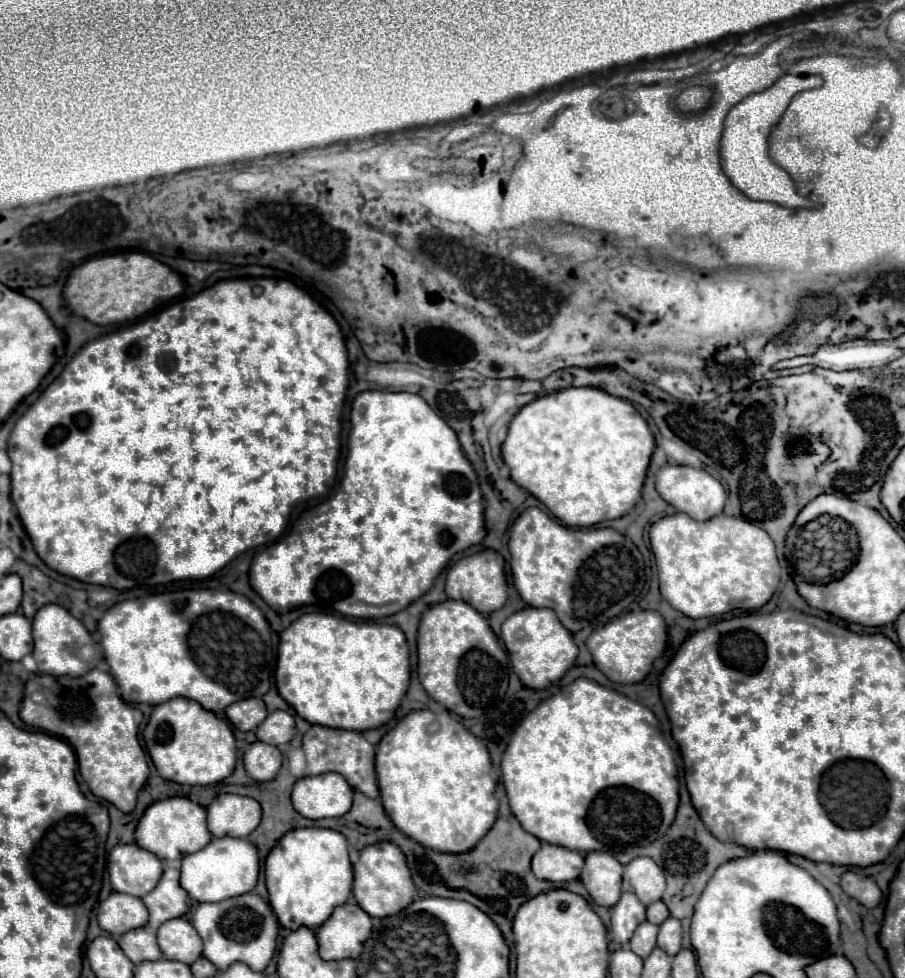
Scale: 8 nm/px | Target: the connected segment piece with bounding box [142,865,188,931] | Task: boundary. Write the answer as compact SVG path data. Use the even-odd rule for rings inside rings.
M166 865L158 885L142 901L150 913L148 927L154 931L164 921L182 917L188 911L188 893L180 887L180 869Z

